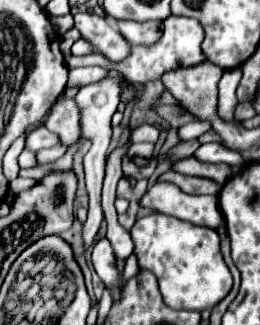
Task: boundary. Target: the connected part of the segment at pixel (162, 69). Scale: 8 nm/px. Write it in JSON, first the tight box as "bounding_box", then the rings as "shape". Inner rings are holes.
{"bounding_box":[65,16,206,86],"shape":[[[168,16],[164,20],[164,34],[160,36],[158,42],[154,42],[150,46],[132,46],[128,58],[124,58],[120,62],[112,62],[112,60],[104,58],[102,54],[95,53],[86,54],[83,57],[71,55],[65,59],[65,62],[69,70],[77,67],[100,66],[104,70],[118,72],[130,84],[144,86],[146,82],[160,80],[162,74],[178,70],[180,66],[194,66],[196,62],[206,62],[202,42],[204,42],[204,28],[200,26],[200,22],[196,22],[194,18],[186,18],[186,16]]]}

